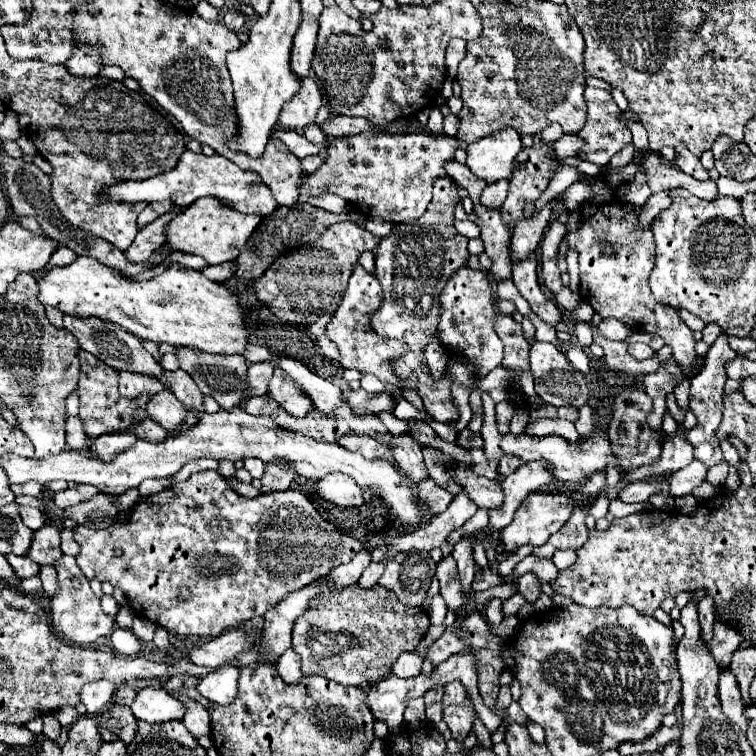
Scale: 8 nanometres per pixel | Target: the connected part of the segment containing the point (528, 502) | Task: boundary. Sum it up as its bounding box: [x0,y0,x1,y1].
[501,493,583,553]

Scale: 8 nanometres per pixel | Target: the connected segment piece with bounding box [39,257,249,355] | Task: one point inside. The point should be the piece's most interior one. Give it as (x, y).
(181, 307)

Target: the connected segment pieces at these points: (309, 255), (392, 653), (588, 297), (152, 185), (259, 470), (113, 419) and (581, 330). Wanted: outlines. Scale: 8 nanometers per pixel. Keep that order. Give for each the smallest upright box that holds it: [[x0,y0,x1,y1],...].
[[255,221,379,325],[293,589,429,687],[569,161,697,369],[103,151,279,217],[243,459,265,479],[77,351,137,437],[575,323,593,347]]

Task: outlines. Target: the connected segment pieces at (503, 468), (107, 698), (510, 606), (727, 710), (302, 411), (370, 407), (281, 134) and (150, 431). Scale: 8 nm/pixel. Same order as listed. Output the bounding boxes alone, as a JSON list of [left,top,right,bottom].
[[499,455,521,475],[81,681,115,713],[503,593,525,617],[719,669,747,731],[267,369,313,417],[341,389,393,415],[271,131,325,159],[133,419,167,443]]

